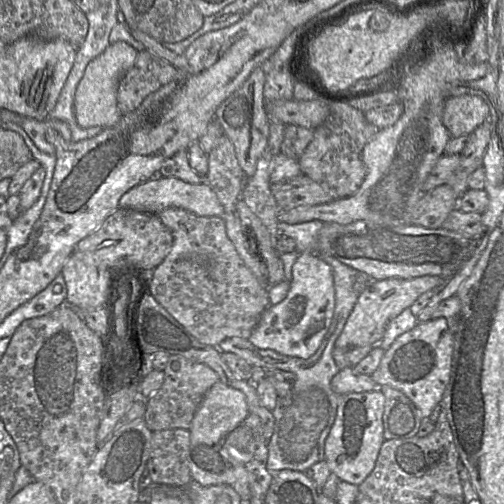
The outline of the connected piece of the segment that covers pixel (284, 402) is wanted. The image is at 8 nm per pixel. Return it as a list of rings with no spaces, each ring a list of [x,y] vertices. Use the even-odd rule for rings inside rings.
[[[317,252],[316,254],[332,268],[335,288],[335,309],[329,330],[320,347],[311,357],[303,359],[283,355],[272,349],[260,349],[253,345],[248,339],[239,337],[227,338],[217,346],[221,352],[231,352],[240,358],[243,358],[252,367],[259,366],[266,371],[280,369],[283,371],[289,371],[296,376],[292,390],[286,396],[278,397],[276,406],[272,411],[275,425],[272,437],[268,442],[267,459],[267,469],[271,473],[276,473],[281,470],[306,472],[313,464],[325,460],[325,441],[335,421],[337,407],[341,397],[340,394],[337,394],[331,388],[331,381],[340,370],[333,359],[333,350],[335,348],[335,343],[360,295],[360,293],[357,293],[354,290],[354,282],[356,281],[357,274],[362,271],[355,270],[334,257],[331,260],[327,258],[324,253]]]

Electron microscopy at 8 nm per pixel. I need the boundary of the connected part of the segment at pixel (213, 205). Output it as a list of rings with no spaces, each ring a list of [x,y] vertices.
[[[152,178],[126,192],[119,200],[119,208],[154,214],[166,208],[180,208],[198,216],[224,219],[224,208],[206,181],[190,184],[177,178]]]

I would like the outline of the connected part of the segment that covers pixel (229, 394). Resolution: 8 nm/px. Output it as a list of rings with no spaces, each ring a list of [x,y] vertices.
[[[220,380],[206,392],[189,428],[189,467],[194,482],[203,487],[228,484],[242,500],[250,500],[248,471],[229,451],[229,435],[240,430],[249,413],[244,393]]]

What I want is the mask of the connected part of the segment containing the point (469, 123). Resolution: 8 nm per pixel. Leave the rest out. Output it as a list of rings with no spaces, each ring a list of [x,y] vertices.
[[[477,95],[451,96],[445,100],[442,122],[449,135],[459,137],[470,135],[476,128],[486,122],[490,107]]]

